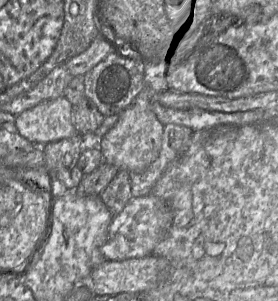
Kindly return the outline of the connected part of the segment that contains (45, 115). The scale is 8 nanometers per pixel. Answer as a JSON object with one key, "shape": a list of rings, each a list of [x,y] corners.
{"shape":[[[63,95],[44,101],[16,116],[17,132],[36,145],[70,138],[78,132],[72,121],[72,103]]]}

